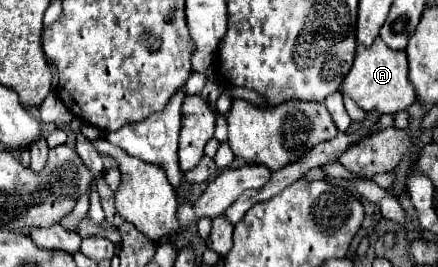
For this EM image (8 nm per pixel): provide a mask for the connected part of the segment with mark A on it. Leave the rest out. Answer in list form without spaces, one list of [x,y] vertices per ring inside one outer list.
[[[377,38],[369,48],[359,44],[355,62],[343,80],[343,94],[351,96],[365,112],[379,114],[395,114],[409,108],[415,102],[415,88],[407,78],[407,54],[395,52],[385,46],[381,38]]]

